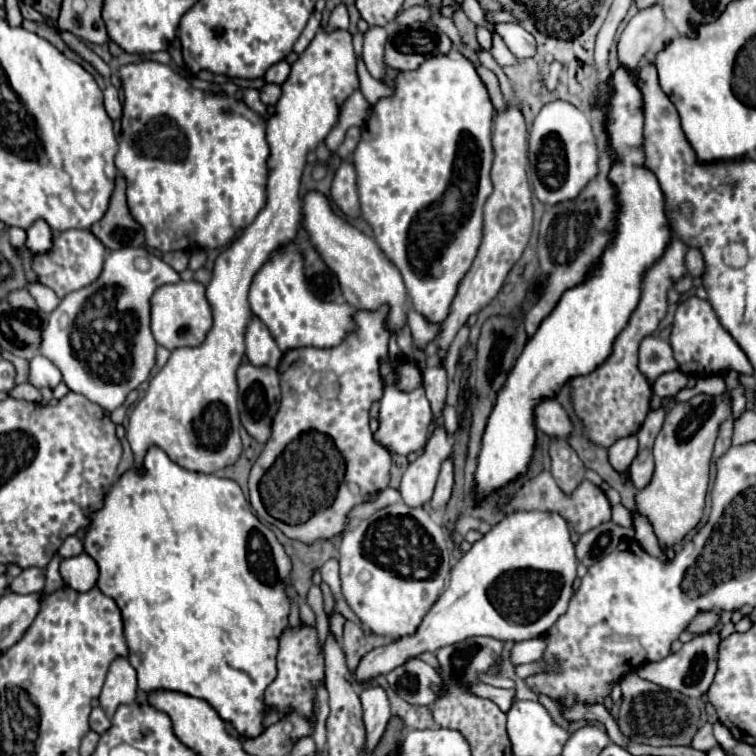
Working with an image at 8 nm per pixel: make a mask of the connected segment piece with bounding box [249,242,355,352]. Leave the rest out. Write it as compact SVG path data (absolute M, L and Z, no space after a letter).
M293 242L277 248L269 256L267 264L257 272L249 292L249 306L251 306L251 312L269 328L273 340L279 344L283 352L293 348L303 348L303 346L333 348L333 346L339 346L349 332L355 332L355 308L351 308L347 302L341 302L341 304L325 302L325 300L319 300L317 296L311 296L311 292L307 292L307 282L303 276L303 254L299 246Z

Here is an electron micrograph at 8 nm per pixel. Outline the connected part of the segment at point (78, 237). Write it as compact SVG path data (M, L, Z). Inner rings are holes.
M67 230L55 236L51 252L35 256L33 270L39 274L41 284L49 286L59 298L63 298L65 294L91 284L103 270L103 260L105 260L105 246L89 230Z

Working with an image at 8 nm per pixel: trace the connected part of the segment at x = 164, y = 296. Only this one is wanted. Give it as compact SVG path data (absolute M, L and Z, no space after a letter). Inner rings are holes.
M197 280L161 286L151 298L151 330L159 346L177 350L185 346L201 346L213 324L213 310L205 296L205 286Z

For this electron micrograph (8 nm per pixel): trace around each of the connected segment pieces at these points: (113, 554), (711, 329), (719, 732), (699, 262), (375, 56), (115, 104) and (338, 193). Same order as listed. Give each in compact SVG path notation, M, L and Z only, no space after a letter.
M153 446L147 450L147 456L145 456L145 474L139 476L135 470L125 472L105 494L103 508L91 514L91 524L89 524L87 536L83 538L83 546L85 546L85 554L89 554L99 566L99 580L97 580L99 590L103 594L109 594L121 610L123 624L125 624L125 638L129 646L129 662L137 672L139 690L147 694L155 690L173 690L173 692L181 692L193 698L201 698L209 702L209 706L217 712L217 716L223 722L229 722L235 728L241 740L259 736L265 730L263 720L265 720L267 706L265 706L263 694L265 694L265 688L277 676L275 656L279 648L279 638L289 628L291 596L287 594L287 586L291 586L293 580L291 580L291 558L287 556L287 552L283 550L275 534L265 524L261 524L259 518L251 512L251 506L245 500L237 482L215 476L215 474L201 474L201 472L185 470L179 464L171 462L163 450Z
M691 296L677 306L669 342L675 352L679 370L685 374L711 376L711 374L725 374L729 368L733 368L735 372L743 372L743 374L753 372L753 366L749 364L745 352L739 348L739 344L731 338L731 334L715 318L711 304L707 300L699 300L697 296Z
M715 722L715 724L713 724L713 736L715 736L717 744L719 744L721 748L725 748L725 750L735 748L735 744L737 744L737 740L731 736L731 732L729 732L721 722Z
M689 248L685 262L687 262L687 270L689 270L691 276L695 276L695 278L703 276L703 272L705 272L705 260L703 260L703 254L699 252L699 248Z
M369 28L363 36L363 62L375 80L385 80L387 64L383 64L383 48L387 42L385 28Z
M109 84L109 86L105 88L103 96L105 96L105 110L107 110L109 118L111 118L111 120L121 118L121 100L119 100L119 92L117 92L117 88Z
M343 160L333 184L331 184L331 200L333 204L347 216L347 218L359 218L359 196L357 196L357 176L355 176L355 164L353 160Z

